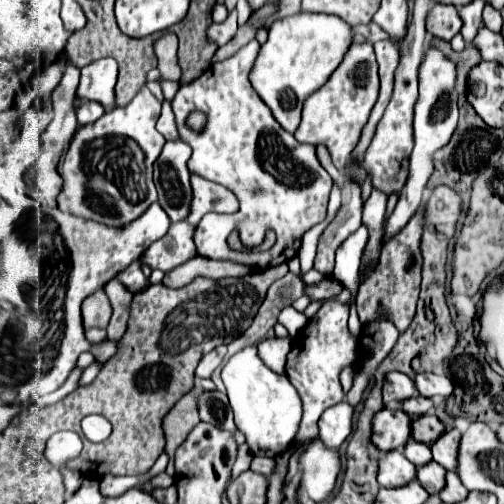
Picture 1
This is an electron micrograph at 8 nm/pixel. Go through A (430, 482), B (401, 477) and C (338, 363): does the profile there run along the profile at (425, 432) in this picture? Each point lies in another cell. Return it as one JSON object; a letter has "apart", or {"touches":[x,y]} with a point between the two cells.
{"A":"apart","B":"apart","C":"apart"}

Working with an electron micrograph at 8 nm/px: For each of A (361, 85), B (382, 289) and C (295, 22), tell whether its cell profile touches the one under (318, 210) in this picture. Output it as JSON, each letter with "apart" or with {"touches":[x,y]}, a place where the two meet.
{"A":{"touches":[302,142]},"B":"apart","C":{"touches":[263,100]}}

